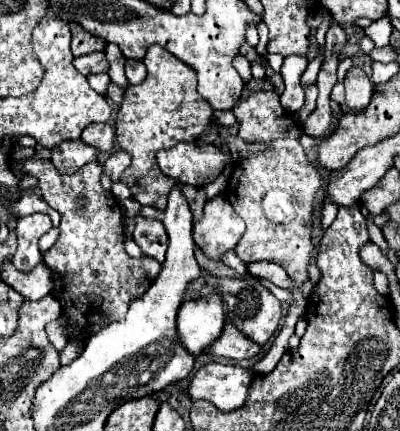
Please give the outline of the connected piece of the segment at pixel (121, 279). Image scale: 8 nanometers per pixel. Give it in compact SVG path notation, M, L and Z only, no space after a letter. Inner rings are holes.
M36 155L18 161L18 165L24 169L20 177L36 177L42 199L52 209L62 213L60 237L54 247L42 255L42 263L52 273L54 295L62 305L62 319L70 331L68 339L78 341L78 345L84 347L86 339L100 329L100 325L108 325L126 315L130 301L140 297L148 285L152 285L152 279L158 275L158 261L146 255L140 259L126 255L122 207L116 197L110 191L104 191L100 185L100 161L84 165L76 175L62 175L50 163L50 159L44 161ZM80 197L86 197L84 205L78 203Z

